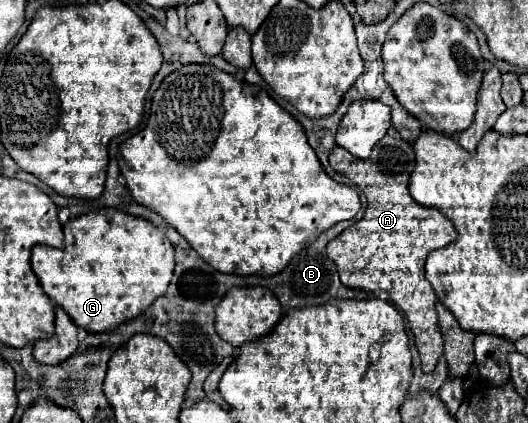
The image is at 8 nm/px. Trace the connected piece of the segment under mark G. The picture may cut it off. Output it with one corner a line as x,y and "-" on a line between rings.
102,208
70,220
64,236
64,250
50,246
32,250
32,270
44,294
64,308
76,326
98,334
112,332
164,296
174,272
174,248
162,228
116,208

